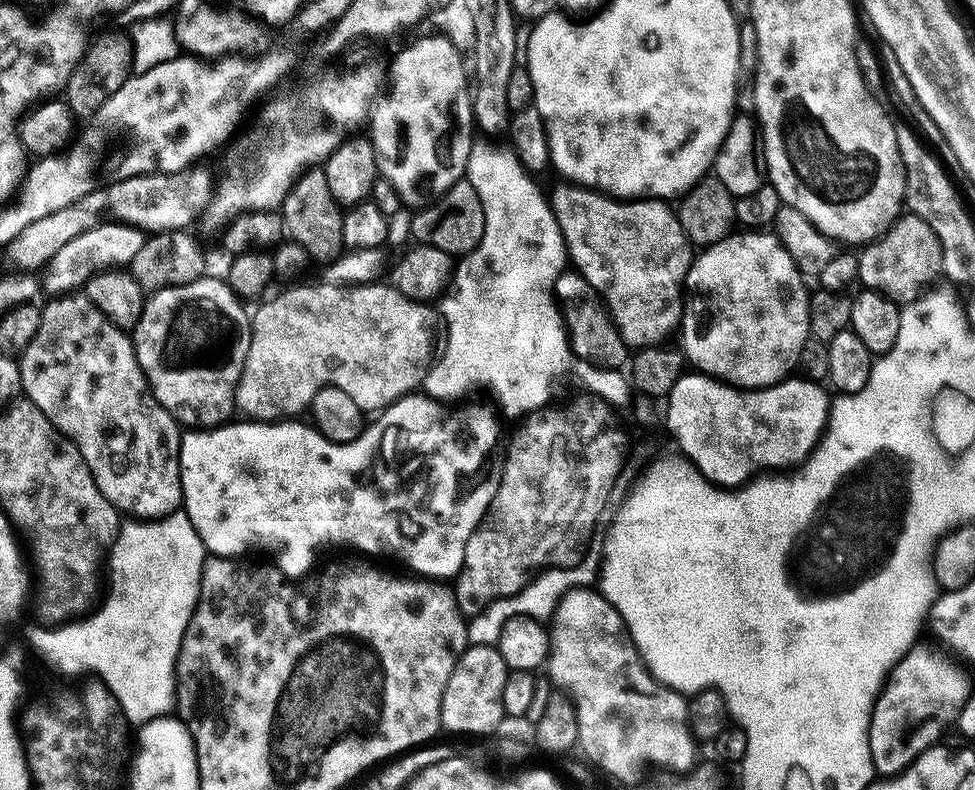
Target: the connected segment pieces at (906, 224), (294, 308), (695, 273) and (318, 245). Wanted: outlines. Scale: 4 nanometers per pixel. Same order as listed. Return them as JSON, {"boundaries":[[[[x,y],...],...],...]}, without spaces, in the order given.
{"boundaries":[[[[915,214],[897,218],[883,236],[876,237],[859,249],[858,259],[859,283],[867,291],[881,292],[887,300],[901,306],[913,304],[925,295],[933,287],[931,284],[941,279],[944,267],[942,250],[934,230],[930,230],[927,222]]],[[[375,282],[371,284],[361,284],[357,283],[355,285],[356,288],[339,288],[336,284],[304,284],[301,286],[301,288],[288,288],[285,290],[284,293],[281,294],[281,296],[276,296],[273,298],[273,300],[268,300],[265,302],[264,305],[261,306],[260,309],[257,310],[256,316],[255,312],[254,315],[251,317],[252,322],[252,337],[250,338],[250,350],[246,354],[246,362],[244,363],[244,369],[242,370],[242,374],[240,375],[240,381],[238,382],[238,386],[236,387],[236,403],[235,407],[237,409],[240,408],[242,411],[245,412],[245,417],[248,418],[255,418],[257,421],[260,422],[280,422],[283,421],[285,418],[296,418],[299,416],[296,416],[299,414],[299,412],[307,413],[309,409],[311,409],[312,406],[312,400],[314,397],[318,394],[320,390],[323,388],[330,388],[334,387],[338,390],[346,390],[346,394],[350,394],[350,398],[354,398],[354,402],[358,402],[358,406],[361,408],[361,410],[366,414],[376,414],[379,413],[381,410],[389,408],[392,403],[395,402],[395,400],[402,399],[403,396],[415,393],[417,389],[421,387],[424,383],[424,376],[428,373],[428,369],[430,365],[433,363],[434,360],[434,352],[432,356],[432,316],[434,320],[434,312],[432,309],[432,312],[427,303],[418,301],[418,300],[411,300],[410,298],[406,298],[404,295],[402,295],[397,288],[389,286],[387,283],[384,282]]],[[[744,230],[737,234],[730,234],[725,240],[719,240],[717,244],[707,245],[704,252],[695,257],[688,271],[688,276],[684,280],[684,288],[692,291],[697,296],[696,304],[704,311],[704,316],[708,321],[704,321],[704,316],[700,312],[692,313],[692,310],[685,311],[682,320],[682,333],[684,332],[684,344],[682,351],[685,361],[695,371],[711,376],[713,380],[722,380],[726,384],[731,384],[733,388],[741,390],[751,390],[753,388],[769,388],[772,384],[778,384],[781,380],[791,377],[794,369],[800,363],[802,346],[810,338],[810,310],[808,309],[809,289],[804,289],[805,277],[800,275],[796,268],[796,263],[790,258],[790,254],[782,246],[782,242],[771,231],[768,230]]],[[[312,166],[301,173],[296,180],[293,180],[292,189],[284,195],[282,215],[287,235],[301,244],[313,261],[332,260],[340,251],[345,251],[346,245],[342,234],[344,212],[342,211],[342,205],[334,198],[334,194],[330,194],[330,182],[326,182],[323,167]]]]}

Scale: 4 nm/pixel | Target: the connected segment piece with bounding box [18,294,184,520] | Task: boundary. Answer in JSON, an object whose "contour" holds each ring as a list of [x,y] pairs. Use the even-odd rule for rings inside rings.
{"contour":[[[60,294],[48,305],[40,308],[40,325],[38,334],[34,334],[31,342],[25,346],[24,351],[19,353],[18,363],[20,365],[20,387],[23,395],[42,414],[46,414],[48,421],[57,428],[62,435],[80,451],[94,482],[98,482],[98,490],[111,502],[121,513],[127,514],[132,518],[141,520],[159,520],[161,516],[169,516],[171,512],[177,511],[181,507],[184,499],[182,482],[180,481],[180,438],[182,435],[181,425],[173,418],[163,406],[156,401],[156,395],[148,386],[148,380],[144,377],[144,371],[140,368],[140,363],[136,357],[136,346],[132,342],[132,337],[125,329],[118,327],[94,302],[90,302],[88,297],[83,294]]]}

